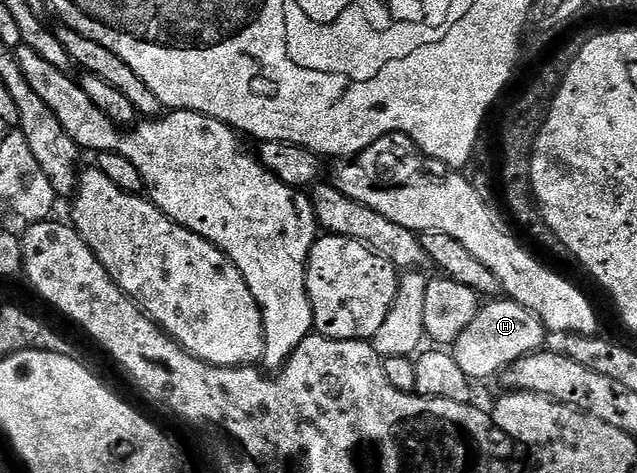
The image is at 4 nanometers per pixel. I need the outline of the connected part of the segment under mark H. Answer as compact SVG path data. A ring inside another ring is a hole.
M492 299L476 312L470 327L462 331L450 352L454 359L458 359L458 367L466 371L468 380L479 383L487 377L499 378L515 361L541 352L545 345L546 330L534 311L511 299Z

